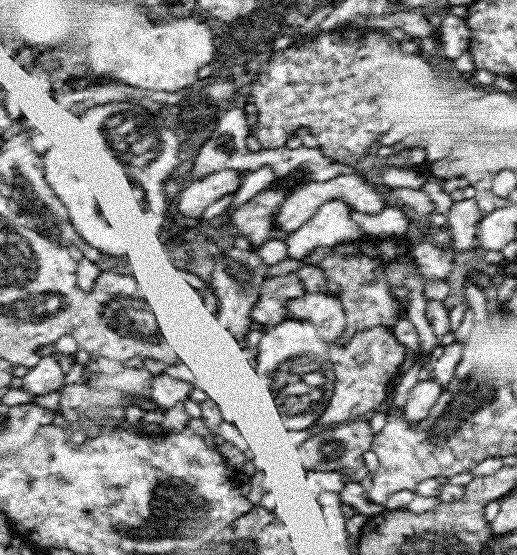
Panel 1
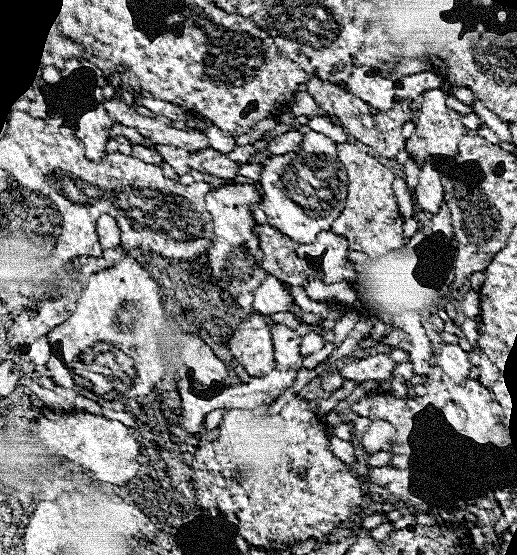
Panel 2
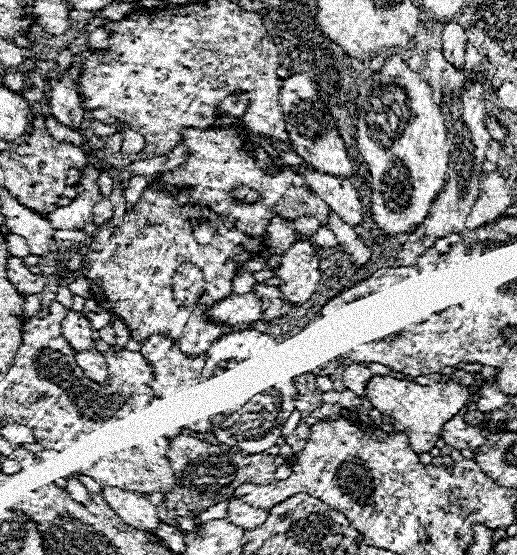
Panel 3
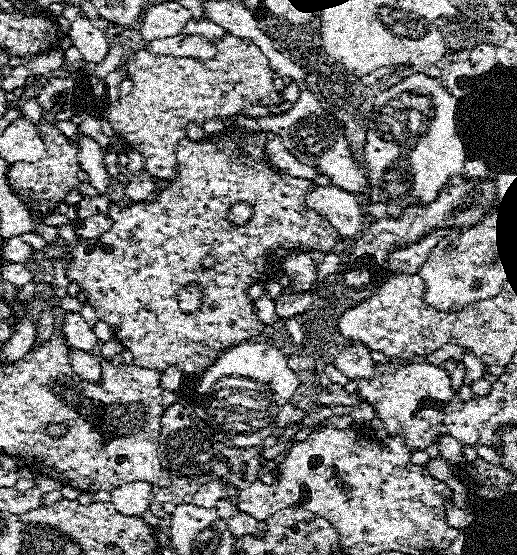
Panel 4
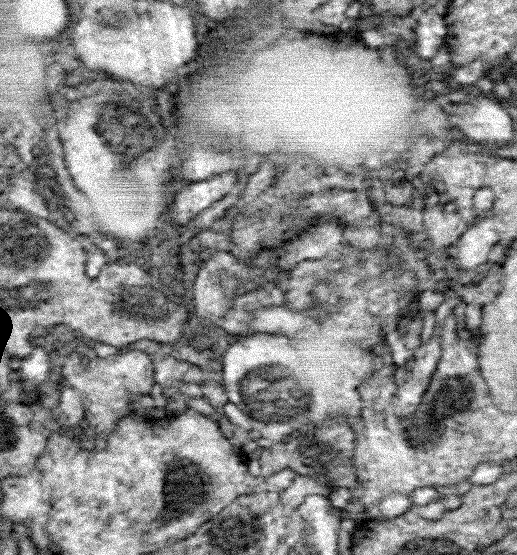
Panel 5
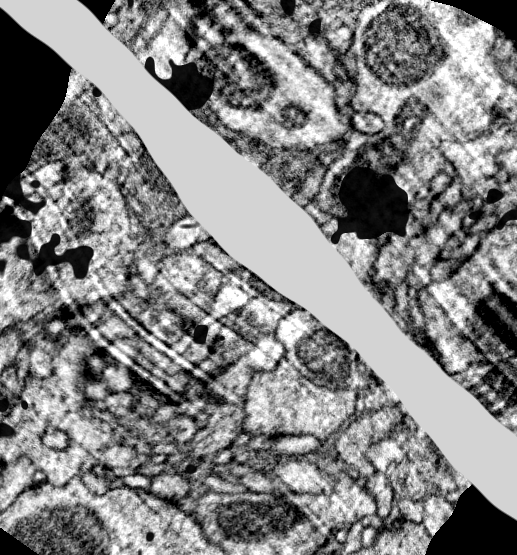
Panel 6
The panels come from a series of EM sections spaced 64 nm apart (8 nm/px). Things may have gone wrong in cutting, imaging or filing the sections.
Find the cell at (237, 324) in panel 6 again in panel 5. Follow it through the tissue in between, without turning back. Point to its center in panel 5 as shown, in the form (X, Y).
(237, 319)

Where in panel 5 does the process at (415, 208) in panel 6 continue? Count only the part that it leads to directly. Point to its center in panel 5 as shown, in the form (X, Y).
(106, 352)

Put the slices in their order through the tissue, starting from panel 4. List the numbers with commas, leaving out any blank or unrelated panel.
4, 3, 5, 1, 2, 6

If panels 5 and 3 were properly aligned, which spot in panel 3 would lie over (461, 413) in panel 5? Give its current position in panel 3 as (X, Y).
(44, 382)

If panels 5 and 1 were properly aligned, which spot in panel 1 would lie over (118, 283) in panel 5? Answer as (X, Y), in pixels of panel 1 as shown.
(111, 296)

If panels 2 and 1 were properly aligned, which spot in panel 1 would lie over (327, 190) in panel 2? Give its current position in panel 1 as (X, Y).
(313, 379)

